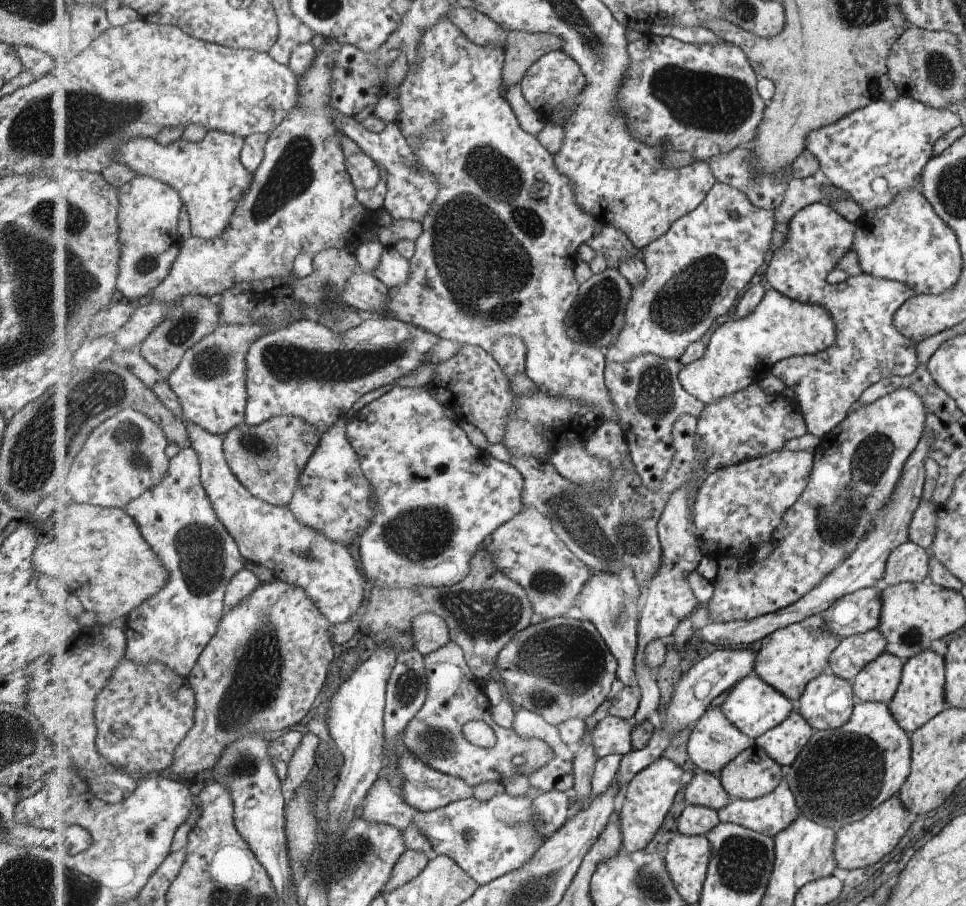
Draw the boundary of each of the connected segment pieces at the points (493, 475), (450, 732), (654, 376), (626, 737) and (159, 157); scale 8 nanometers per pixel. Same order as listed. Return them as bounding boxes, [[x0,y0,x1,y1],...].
[[347,387,526,589],[401,641,554,789],[606,341,707,490],[591,715,635,756],[113,130,254,243]]

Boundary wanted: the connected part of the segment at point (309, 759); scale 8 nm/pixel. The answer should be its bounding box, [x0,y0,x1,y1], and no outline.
[281,731,320,805]

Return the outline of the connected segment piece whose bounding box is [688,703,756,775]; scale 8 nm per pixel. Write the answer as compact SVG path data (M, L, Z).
M715 703L692 727L688 742L688 753L700 771L705 773L719 773L742 752L756 745L756 739L752 739L744 732L741 732L722 711L721 705Z

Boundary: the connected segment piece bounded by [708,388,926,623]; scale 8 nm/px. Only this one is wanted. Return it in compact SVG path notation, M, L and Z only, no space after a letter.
M900 388L876 403L853 408L829 436L821 439L813 452L814 467L810 483L798 502L787 511L787 520L783 520L787 526L779 528L779 541L775 543L773 554L765 560L751 562L749 571L740 570L740 560L718 560L720 571L717 580L713 581L714 594L708 602L712 622L750 621L777 612L819 586L858 547L865 532L872 527L874 516L889 502L906 460L922 438L925 420L924 404L911 389Z

